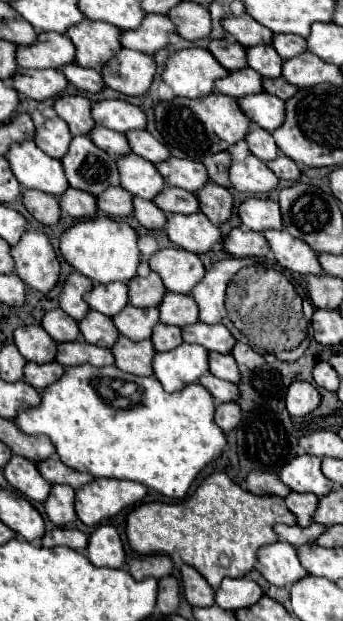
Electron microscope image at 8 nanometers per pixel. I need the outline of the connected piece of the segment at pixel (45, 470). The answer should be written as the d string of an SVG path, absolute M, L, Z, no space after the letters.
M57 456L47 458L45 462L39 462L39 464L37 464L37 470L41 472L41 476L43 476L47 482L51 482L51 484L53 484L53 482L57 482L57 484L69 484L69 486L73 486L75 490L93 480L89 474L77 472L77 470L65 466Z

